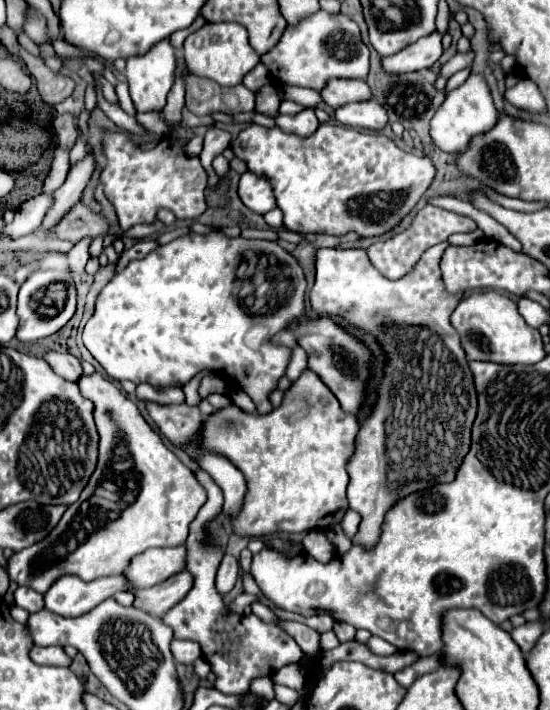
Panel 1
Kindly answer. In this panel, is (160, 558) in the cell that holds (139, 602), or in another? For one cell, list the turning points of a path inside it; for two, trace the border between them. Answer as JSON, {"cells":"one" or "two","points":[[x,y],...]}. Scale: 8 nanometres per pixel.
{"cells":"two","points":[[133,592],[151,588],[185,569]]}

